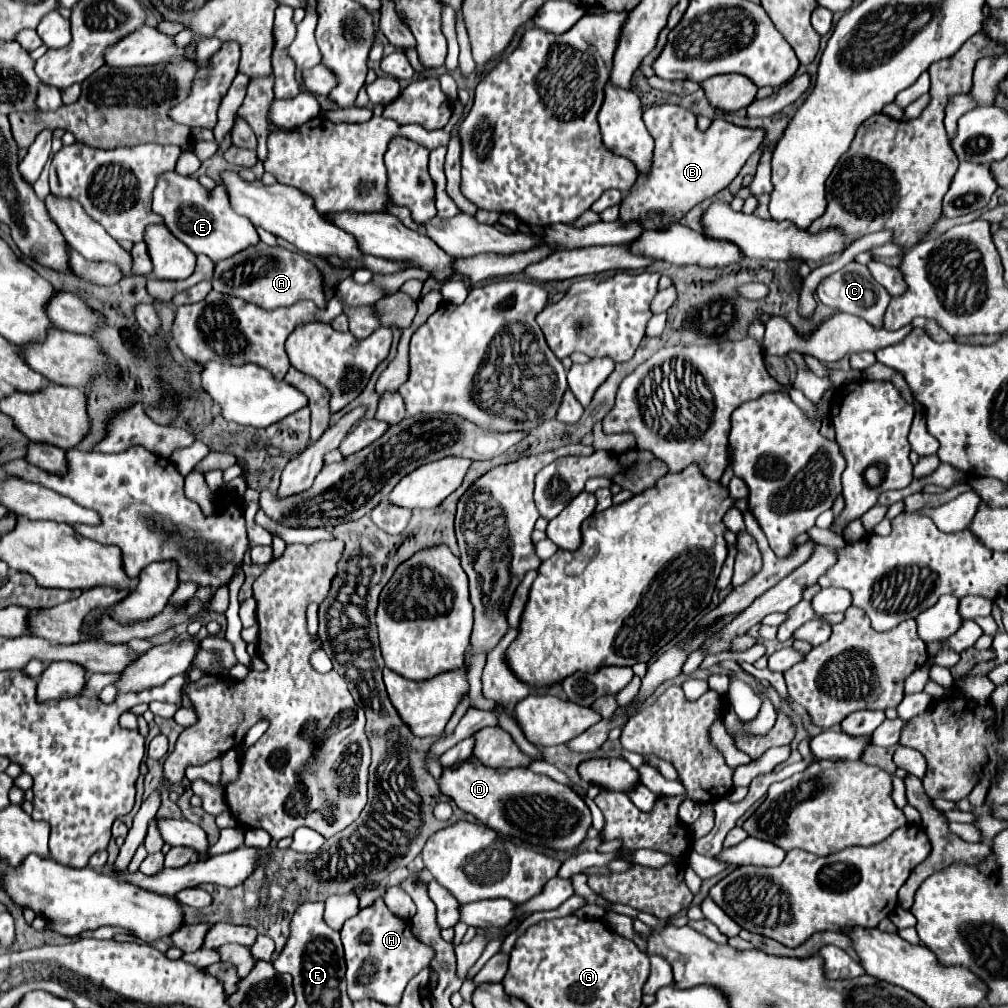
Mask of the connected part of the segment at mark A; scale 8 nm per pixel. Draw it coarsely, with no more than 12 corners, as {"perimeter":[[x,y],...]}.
{"perimeter":[[262,241],[216,263],[212,287],[264,309],[314,301],[324,279]]}

